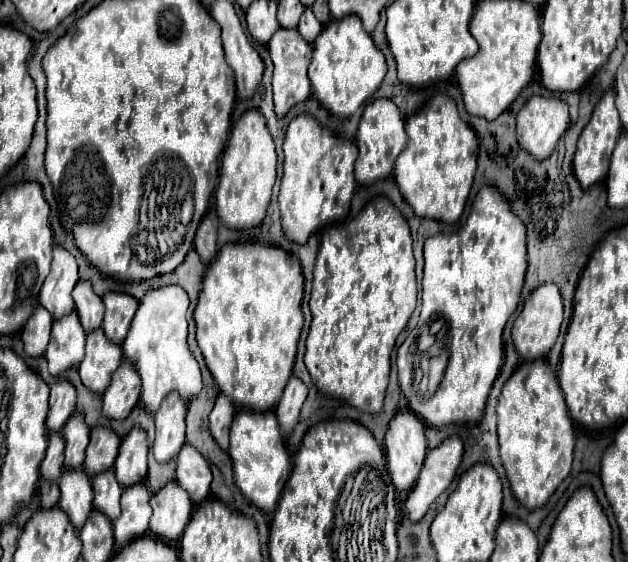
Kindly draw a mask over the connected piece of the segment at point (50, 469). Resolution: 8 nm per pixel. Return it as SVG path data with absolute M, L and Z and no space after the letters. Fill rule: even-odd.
M49 432L49 446L41 462L41 476L49 480L59 480L63 472L63 436L59 432Z

